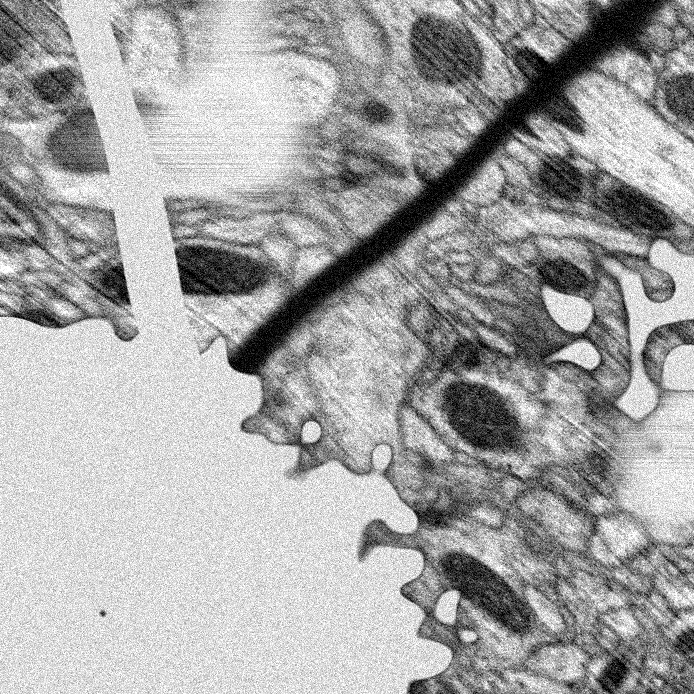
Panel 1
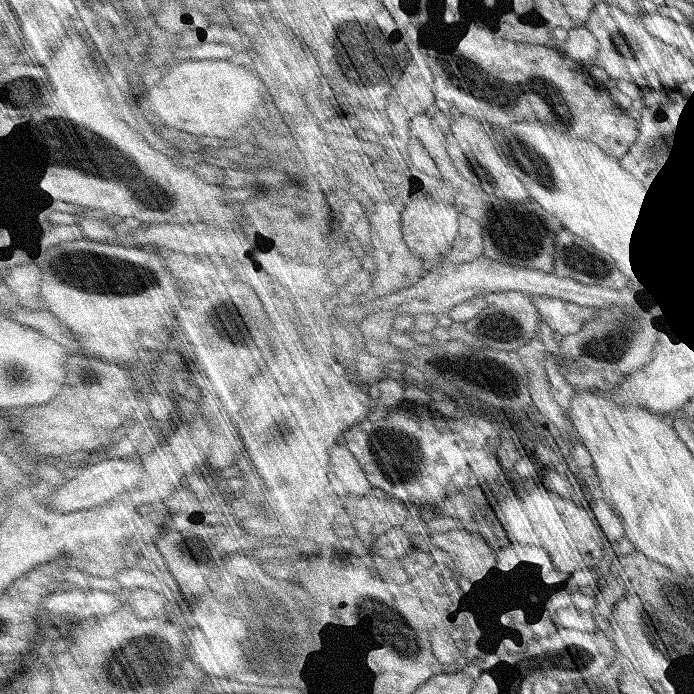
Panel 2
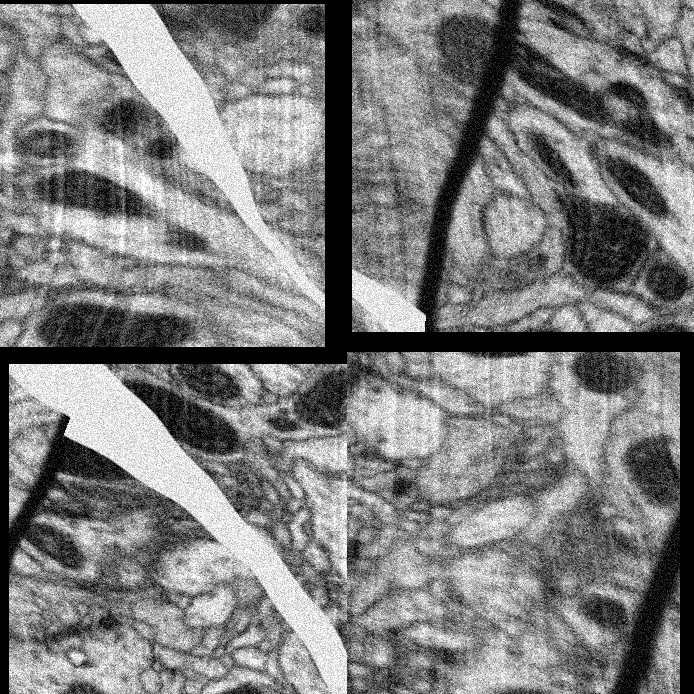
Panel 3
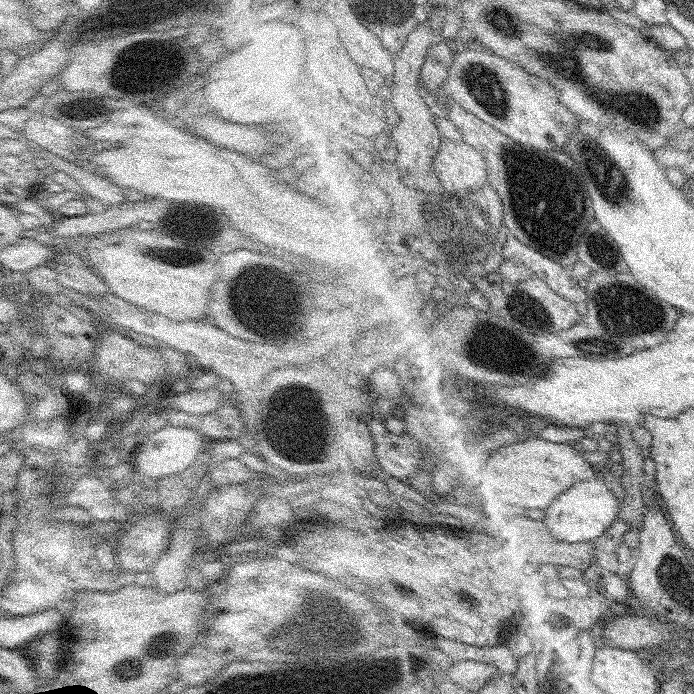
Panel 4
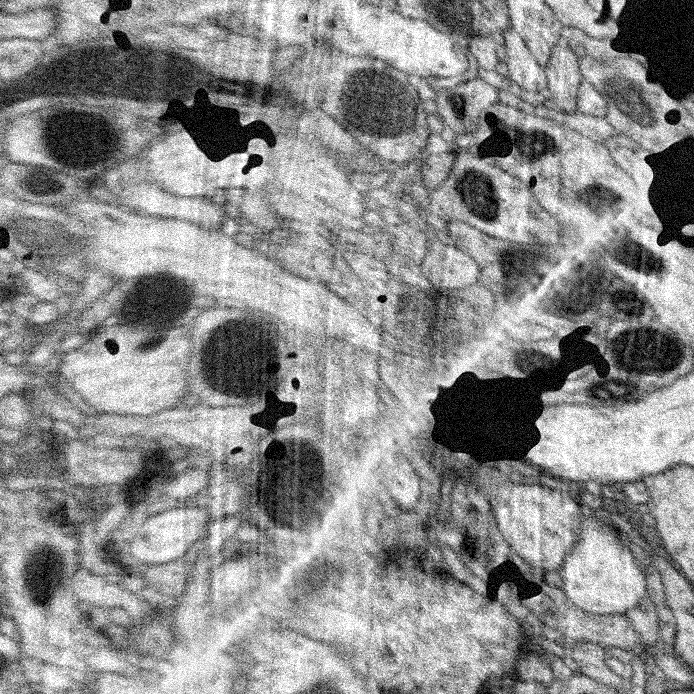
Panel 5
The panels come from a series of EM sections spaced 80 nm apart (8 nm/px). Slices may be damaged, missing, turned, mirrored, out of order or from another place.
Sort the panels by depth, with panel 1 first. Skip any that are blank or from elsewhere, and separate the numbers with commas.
1, 2, 3, 4, 5

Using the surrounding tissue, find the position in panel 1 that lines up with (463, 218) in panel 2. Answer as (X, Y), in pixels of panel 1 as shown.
(510, 165)

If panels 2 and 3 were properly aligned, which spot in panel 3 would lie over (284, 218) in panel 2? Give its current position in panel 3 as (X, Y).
(394, 235)

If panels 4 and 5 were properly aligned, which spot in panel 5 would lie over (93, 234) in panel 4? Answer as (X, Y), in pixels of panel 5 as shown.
(63, 346)

